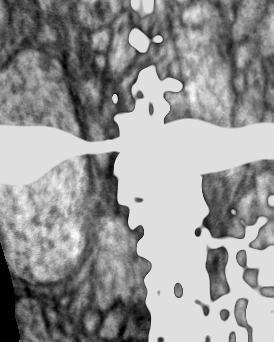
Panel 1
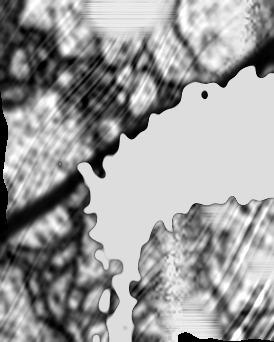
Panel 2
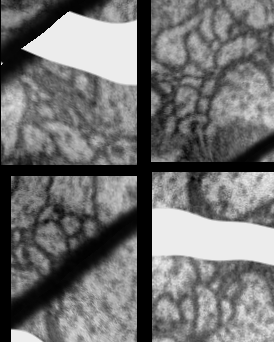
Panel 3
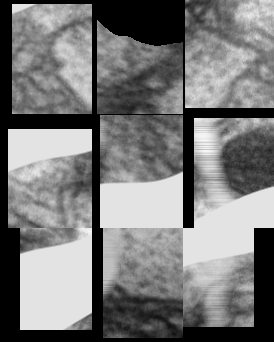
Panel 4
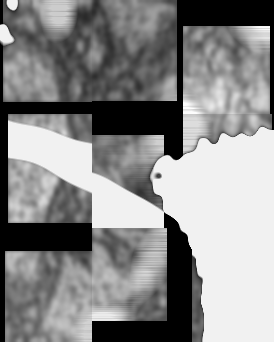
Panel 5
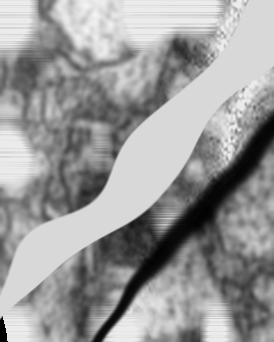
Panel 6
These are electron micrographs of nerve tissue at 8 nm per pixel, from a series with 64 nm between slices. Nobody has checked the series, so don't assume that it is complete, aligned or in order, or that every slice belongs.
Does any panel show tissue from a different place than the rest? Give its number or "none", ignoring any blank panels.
none

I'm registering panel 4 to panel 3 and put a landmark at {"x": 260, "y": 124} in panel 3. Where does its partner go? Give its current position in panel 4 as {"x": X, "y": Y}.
{"x": 109, "y": 158}

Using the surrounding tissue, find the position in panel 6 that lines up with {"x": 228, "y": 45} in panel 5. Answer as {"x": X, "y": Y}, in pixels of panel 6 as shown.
{"x": 40, "y": 58}

